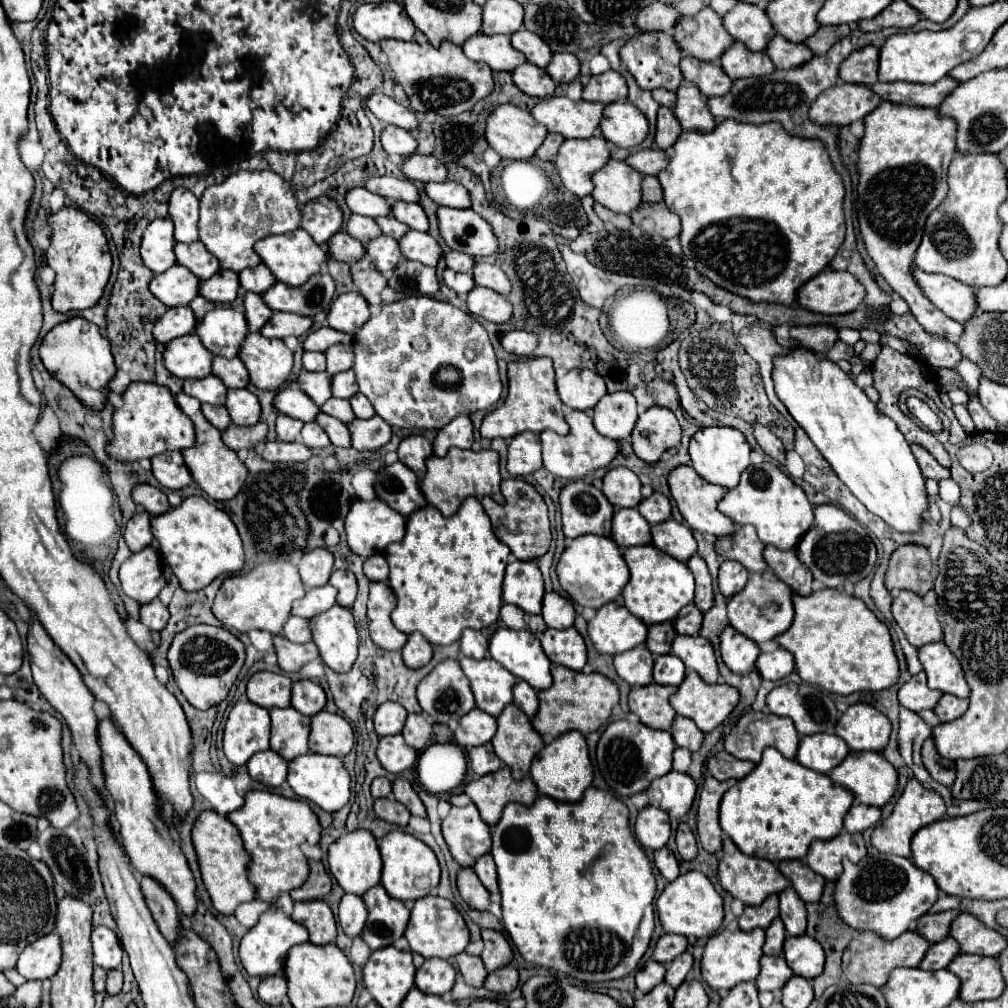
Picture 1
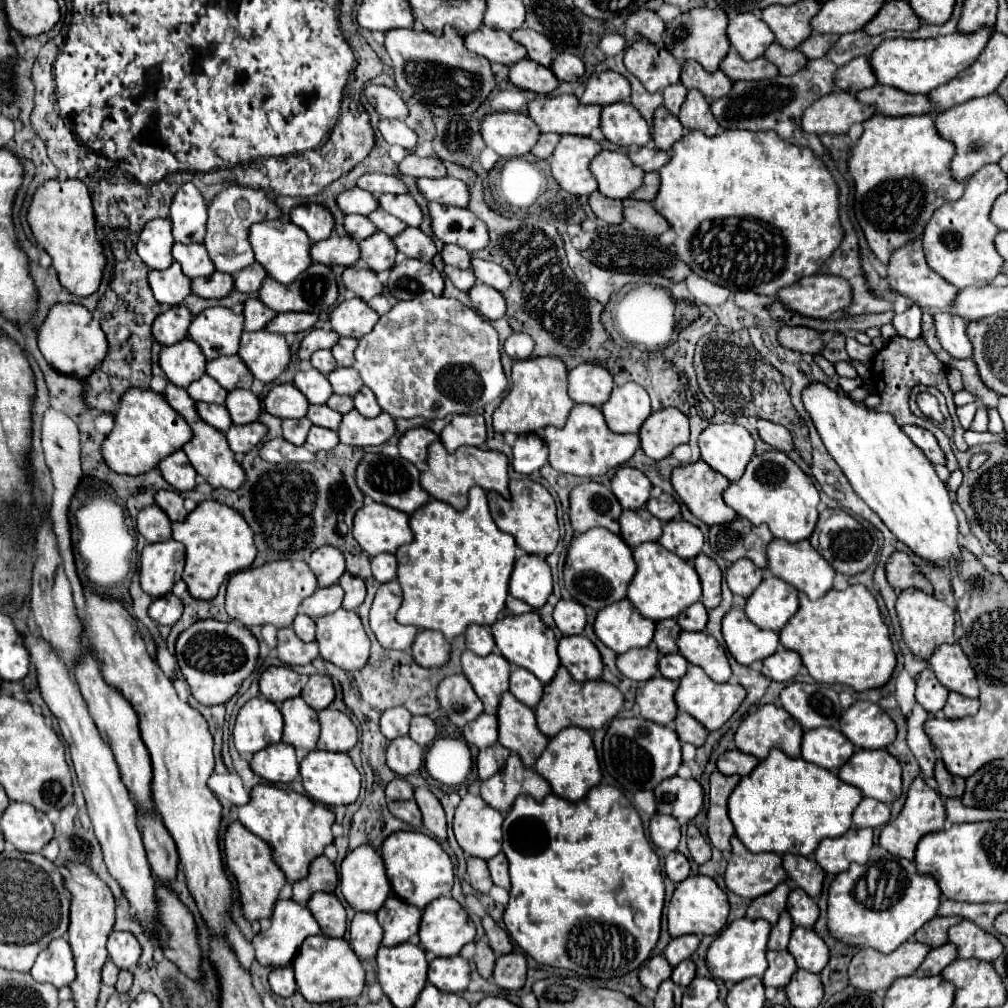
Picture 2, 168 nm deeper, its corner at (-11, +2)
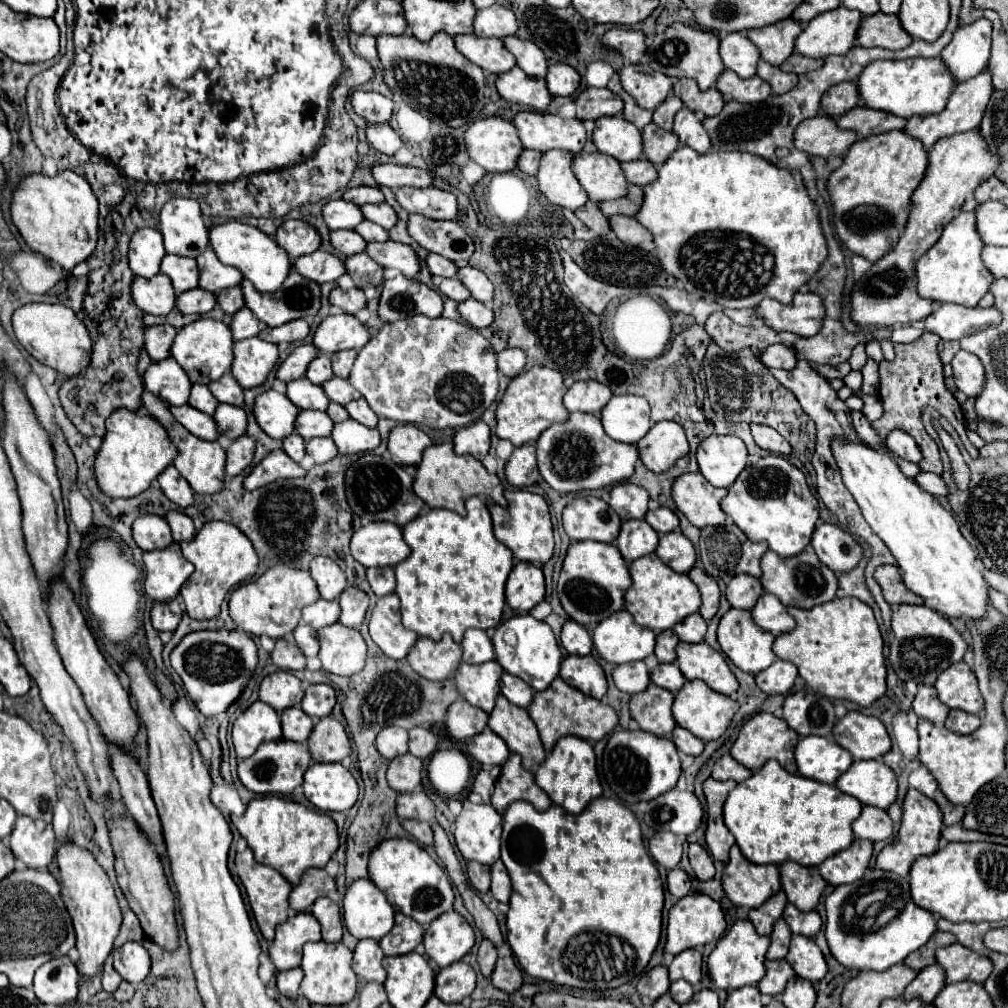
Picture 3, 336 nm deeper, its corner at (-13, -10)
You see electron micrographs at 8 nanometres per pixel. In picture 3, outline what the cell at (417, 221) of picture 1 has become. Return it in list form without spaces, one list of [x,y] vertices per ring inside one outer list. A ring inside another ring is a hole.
[[[382,202],[382,204],[366,204],[366,206],[362,206],[362,214],[364,214],[366,220],[376,222],[376,224],[384,226],[386,230],[396,226],[396,222],[398,222],[398,214],[386,202]]]

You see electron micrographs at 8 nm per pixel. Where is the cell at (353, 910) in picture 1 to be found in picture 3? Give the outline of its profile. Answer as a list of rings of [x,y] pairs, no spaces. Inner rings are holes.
[[[364,938],[358,942],[358,946],[354,950],[352,968],[364,980],[382,984],[386,978],[386,972],[382,968],[382,958],[384,958],[384,952],[378,946],[378,942],[374,942],[372,938]]]

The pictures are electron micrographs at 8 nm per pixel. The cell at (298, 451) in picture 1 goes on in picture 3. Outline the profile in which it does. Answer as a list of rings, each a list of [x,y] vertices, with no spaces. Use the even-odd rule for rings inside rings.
[[[272,450],[244,480],[246,490],[260,488],[264,484],[270,484],[278,478],[302,478],[306,476],[306,470],[296,464],[284,450]]]

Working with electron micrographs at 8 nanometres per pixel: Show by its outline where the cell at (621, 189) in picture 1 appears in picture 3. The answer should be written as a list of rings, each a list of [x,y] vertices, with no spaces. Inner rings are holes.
[[[580,152],[576,154],[572,168],[578,182],[588,192],[588,198],[594,202],[618,200],[628,194],[630,182],[626,182],[620,162],[612,156],[600,152]]]

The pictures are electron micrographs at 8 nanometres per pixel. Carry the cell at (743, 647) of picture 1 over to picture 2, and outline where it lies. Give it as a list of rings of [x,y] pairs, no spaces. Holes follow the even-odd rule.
[[[732,606],[722,618],[722,636],[730,654],[740,664],[752,664],[774,654],[778,648],[778,634],[752,624],[742,608]]]

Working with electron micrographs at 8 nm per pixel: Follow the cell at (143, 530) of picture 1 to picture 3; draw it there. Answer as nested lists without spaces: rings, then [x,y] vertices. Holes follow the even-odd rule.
[[[154,514],[138,518],[132,526],[132,536],[144,552],[162,550],[174,542],[168,522],[162,516],[154,516]]]

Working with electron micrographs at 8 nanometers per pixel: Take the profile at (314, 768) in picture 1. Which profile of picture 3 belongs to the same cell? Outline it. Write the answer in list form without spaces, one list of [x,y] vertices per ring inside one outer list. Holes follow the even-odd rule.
[[[314,762],[304,774],[304,794],[322,812],[346,812],[358,798],[358,784],[344,764]]]

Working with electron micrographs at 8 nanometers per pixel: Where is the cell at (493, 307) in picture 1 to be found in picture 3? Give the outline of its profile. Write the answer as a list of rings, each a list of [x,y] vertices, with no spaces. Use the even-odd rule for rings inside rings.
[[[468,298],[468,300],[460,302],[458,312],[474,328],[488,328],[494,322],[494,310],[488,308],[486,304],[474,300],[474,298]]]

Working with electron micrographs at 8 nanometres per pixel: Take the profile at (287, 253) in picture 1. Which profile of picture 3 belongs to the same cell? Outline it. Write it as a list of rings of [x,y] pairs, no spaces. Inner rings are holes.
[[[230,220],[224,224],[216,224],[210,230],[210,246],[218,254],[220,262],[238,268],[244,274],[244,278],[250,280],[256,286],[256,290],[260,290],[260,292],[278,290],[292,272],[292,260],[290,260],[290,256],[286,256],[286,250],[282,250],[282,246],[278,246],[276,238],[262,234],[262,230],[248,226],[244,222]]]

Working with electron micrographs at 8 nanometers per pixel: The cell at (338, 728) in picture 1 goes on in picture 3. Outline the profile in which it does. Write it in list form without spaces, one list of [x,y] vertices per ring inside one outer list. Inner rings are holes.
[[[330,716],[316,722],[308,740],[308,750],[314,762],[342,762],[352,754],[344,726]]]

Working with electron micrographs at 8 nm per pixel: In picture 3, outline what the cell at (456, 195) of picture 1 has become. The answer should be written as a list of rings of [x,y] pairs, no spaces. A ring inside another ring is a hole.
[[[398,188],[396,200],[412,214],[422,214],[432,220],[456,220],[458,202],[452,192],[440,188]]]

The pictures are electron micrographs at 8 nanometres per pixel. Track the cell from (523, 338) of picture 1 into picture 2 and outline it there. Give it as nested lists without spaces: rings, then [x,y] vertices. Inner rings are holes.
[[[512,334],[506,342],[504,342],[504,352],[512,358],[512,360],[524,360],[530,358],[534,348],[534,342],[528,334]]]

